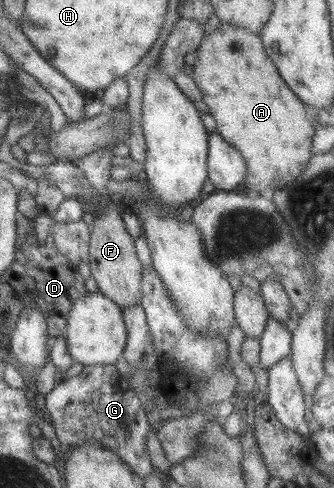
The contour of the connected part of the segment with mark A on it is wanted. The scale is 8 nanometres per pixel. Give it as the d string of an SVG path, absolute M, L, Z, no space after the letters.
M219 23L215 30L201 39L196 48L191 76L195 86L201 91L201 100L205 103L208 114L215 121L216 132L235 147L245 161L245 180L241 191L261 193L269 186L273 190L281 189L301 175L311 158L314 128L307 120L303 102L287 87L275 65L267 57L258 34L247 29L234 28L231 24Z

